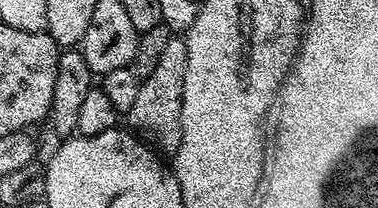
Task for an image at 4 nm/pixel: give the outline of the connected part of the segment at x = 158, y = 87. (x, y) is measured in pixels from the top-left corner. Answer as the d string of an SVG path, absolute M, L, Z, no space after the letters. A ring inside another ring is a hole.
M172 37L167 49L160 54L159 63L151 76L142 79L139 97L127 113L128 126L139 133L144 142L152 145L158 152L176 152L181 144L181 106L183 105L183 85L187 65L187 45L185 39Z

